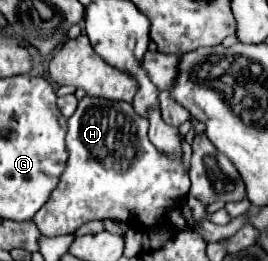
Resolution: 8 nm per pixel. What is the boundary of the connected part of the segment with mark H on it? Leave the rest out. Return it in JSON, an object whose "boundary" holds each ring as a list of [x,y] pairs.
{"boundary":[[[84,97],[86,101],[78,103],[76,113],[68,119],[68,163],[66,171],[50,195],[48,203],[32,217],[42,235],[66,235],[74,233],[80,225],[88,221],[104,221],[114,219],[128,223],[140,231],[154,231],[162,225],[166,213],[172,205],[184,197],[190,189],[190,179],[182,159],[170,159],[160,153],[148,139],[148,119],[140,117],[130,103],[126,101],[110,101],[102,97]]]}

